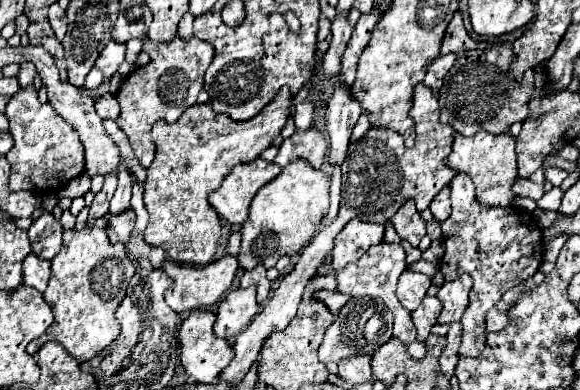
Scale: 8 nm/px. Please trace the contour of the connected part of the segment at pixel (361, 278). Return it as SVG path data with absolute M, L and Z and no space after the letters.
M381 242L377 246L371 246L361 258L359 262L355 262L355 268L343 268L341 272L335 274L337 282L339 282L339 292L343 294L349 294L349 296L371 296L371 298L381 298L387 308L393 312L395 316L395 328L393 328L393 336L399 338L411 356L415 358L423 358L427 354L427 344L425 342L417 342L417 336L415 336L415 342L411 342L413 334L415 334L415 324L411 320L411 312L405 310L397 296L395 296L395 286L397 286L397 280L401 276L401 272L407 268L407 262L405 262L405 250L399 246L399 244L387 244L387 242Z

